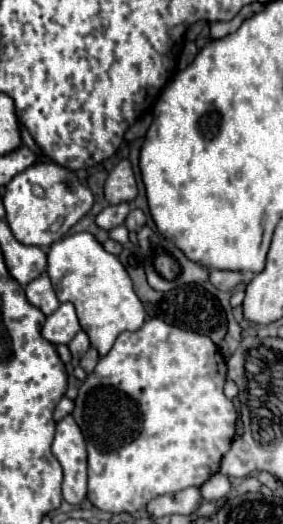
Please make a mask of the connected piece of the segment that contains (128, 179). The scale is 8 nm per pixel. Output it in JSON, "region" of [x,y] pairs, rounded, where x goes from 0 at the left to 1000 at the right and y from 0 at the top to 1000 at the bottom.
{"region":[[[435,303],[378,338],[371,345],[371,380],[385,387],[435,387],[470,384],[484,376],[477,334],[463,323],[463,307]]]}

